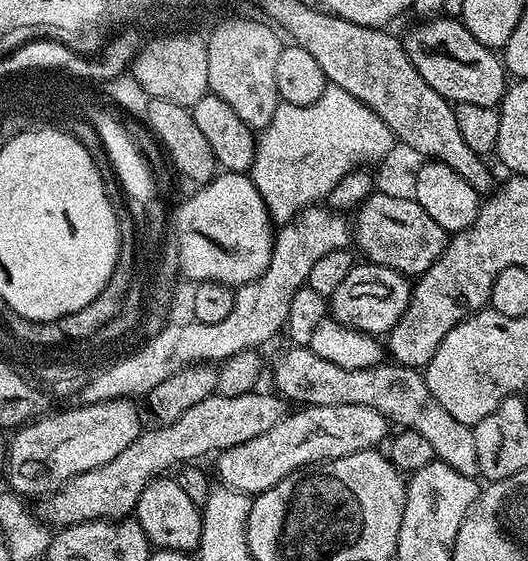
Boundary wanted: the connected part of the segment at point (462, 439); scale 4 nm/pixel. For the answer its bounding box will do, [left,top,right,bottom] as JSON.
[275,345,479,474]

